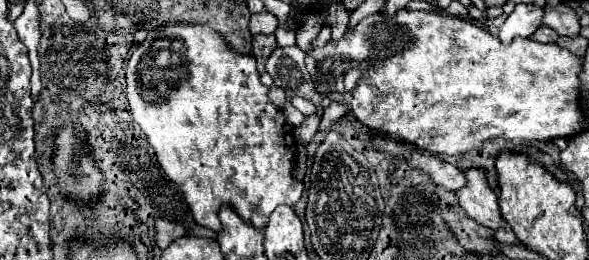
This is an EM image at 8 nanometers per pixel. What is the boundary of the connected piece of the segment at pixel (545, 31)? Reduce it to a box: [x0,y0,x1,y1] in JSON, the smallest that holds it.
[531,27,557,43]

